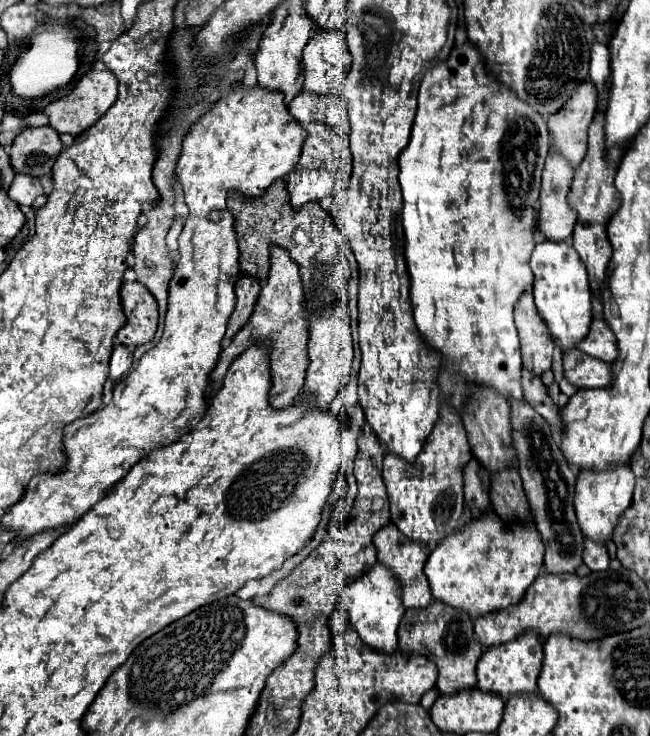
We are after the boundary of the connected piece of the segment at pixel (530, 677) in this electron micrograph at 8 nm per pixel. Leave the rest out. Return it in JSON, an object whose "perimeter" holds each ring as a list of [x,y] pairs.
{"perimeter":[[[524,633],[516,641],[484,651],[476,671],[478,687],[486,693],[498,693],[504,699],[508,699],[512,693],[534,693],[540,667],[542,667],[542,643],[538,641],[538,635]]]}

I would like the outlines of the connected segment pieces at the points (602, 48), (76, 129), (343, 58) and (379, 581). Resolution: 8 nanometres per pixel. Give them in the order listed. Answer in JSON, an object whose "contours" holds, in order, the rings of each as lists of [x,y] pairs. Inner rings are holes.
{"contours":[[[[594,43],[592,45],[592,61],[590,61],[590,79],[598,91],[598,81],[596,77],[608,77],[610,69],[608,69],[608,47],[602,43]]],[[[96,69],[88,71],[74,85],[74,89],[68,95],[64,95],[44,107],[44,113],[50,119],[50,127],[56,129],[58,133],[70,133],[74,137],[80,135],[88,127],[92,127],[108,111],[108,107],[116,101],[116,97],[118,97],[116,89],[118,89],[118,83],[116,83],[116,75],[112,71],[108,71],[108,69],[106,71],[96,71]]],[[[314,29],[302,51],[302,61],[306,91],[342,95],[342,85],[350,71],[350,53],[342,31]]],[[[378,563],[370,573],[364,573],[360,579],[352,581],[344,589],[342,603],[348,609],[352,627],[370,649],[380,653],[392,653],[394,647],[398,649],[398,623],[404,615],[404,607],[400,605],[398,581],[392,577],[392,573],[388,573],[388,569]]]]}

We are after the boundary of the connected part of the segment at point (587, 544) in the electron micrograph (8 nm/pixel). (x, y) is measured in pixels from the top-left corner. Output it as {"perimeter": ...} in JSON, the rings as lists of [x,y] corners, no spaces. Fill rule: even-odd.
{"perimeter":[[[584,541],[584,563],[590,567],[590,571],[606,571],[610,565],[610,557],[604,545],[594,541]]]}

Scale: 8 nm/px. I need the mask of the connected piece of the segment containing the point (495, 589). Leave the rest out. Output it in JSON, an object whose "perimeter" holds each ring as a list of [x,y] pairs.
{"perimeter":[[[486,513],[452,537],[446,537],[430,553],[424,573],[436,601],[476,619],[520,603],[526,589],[542,573],[542,563],[544,545],[534,525],[504,525],[494,513]]]}

